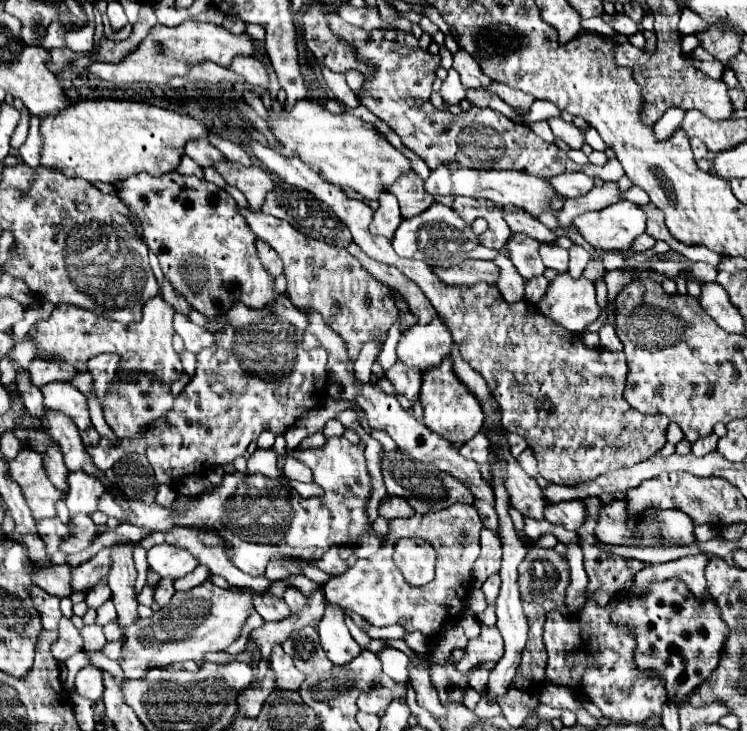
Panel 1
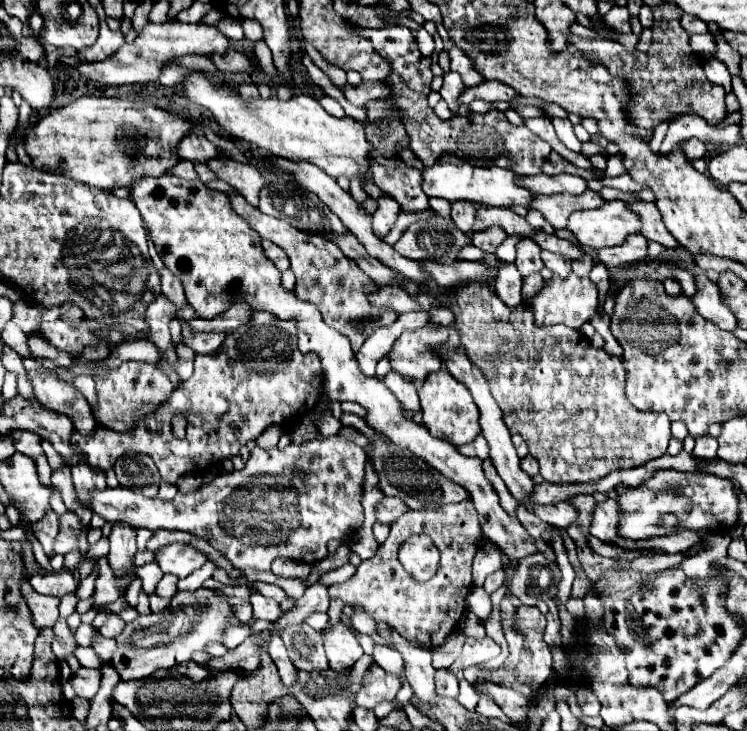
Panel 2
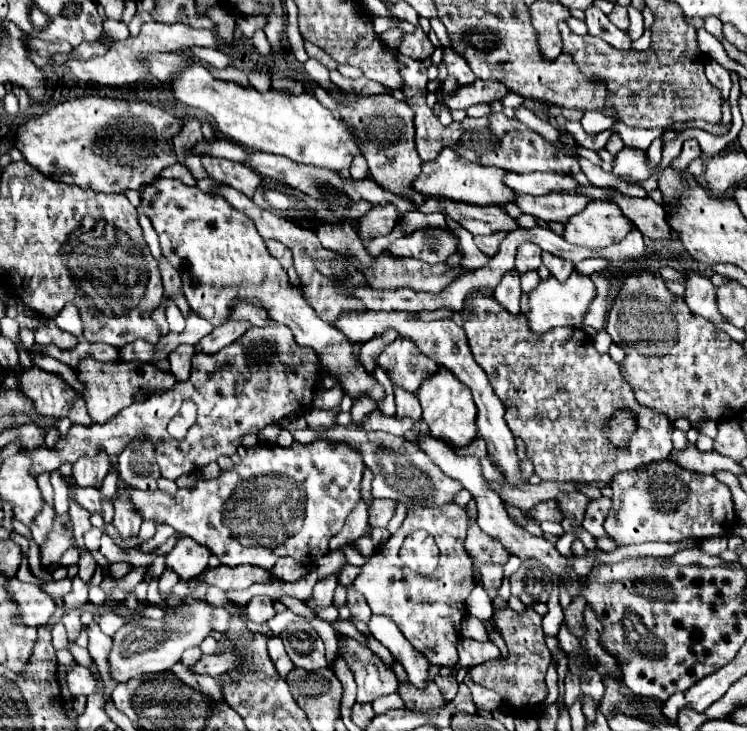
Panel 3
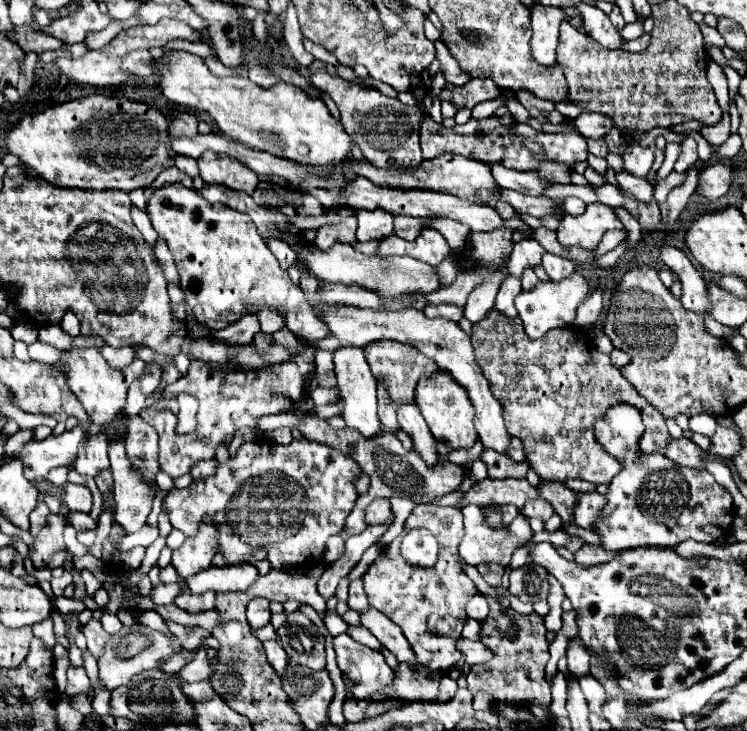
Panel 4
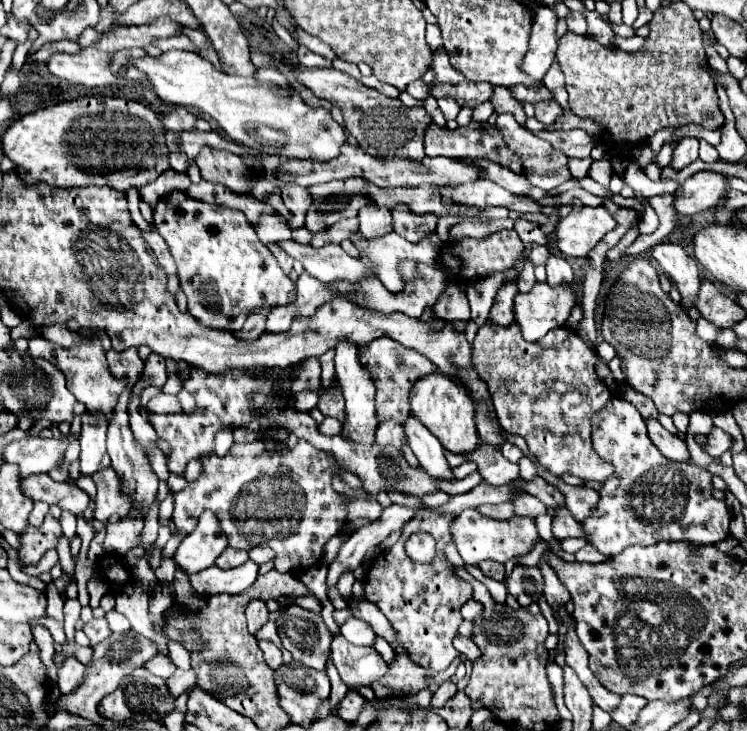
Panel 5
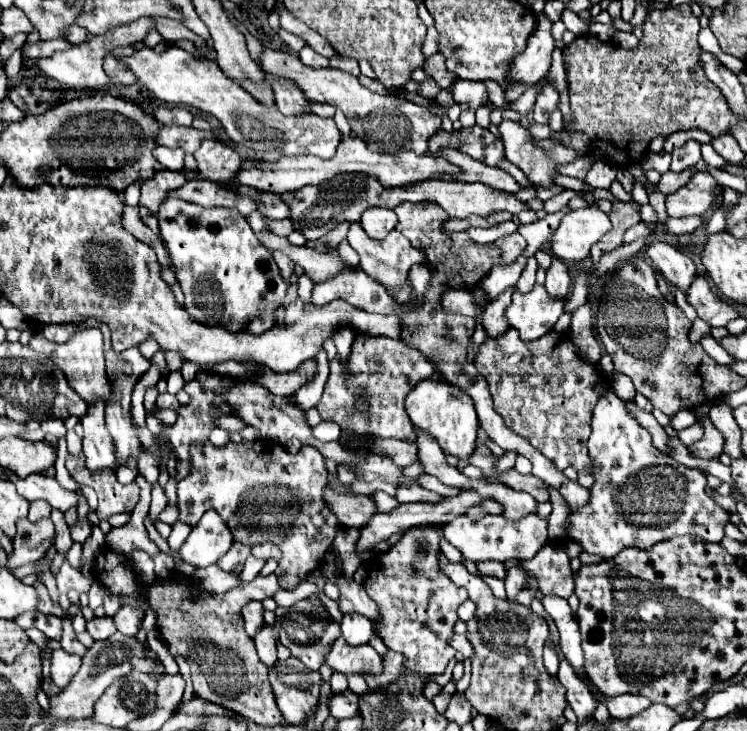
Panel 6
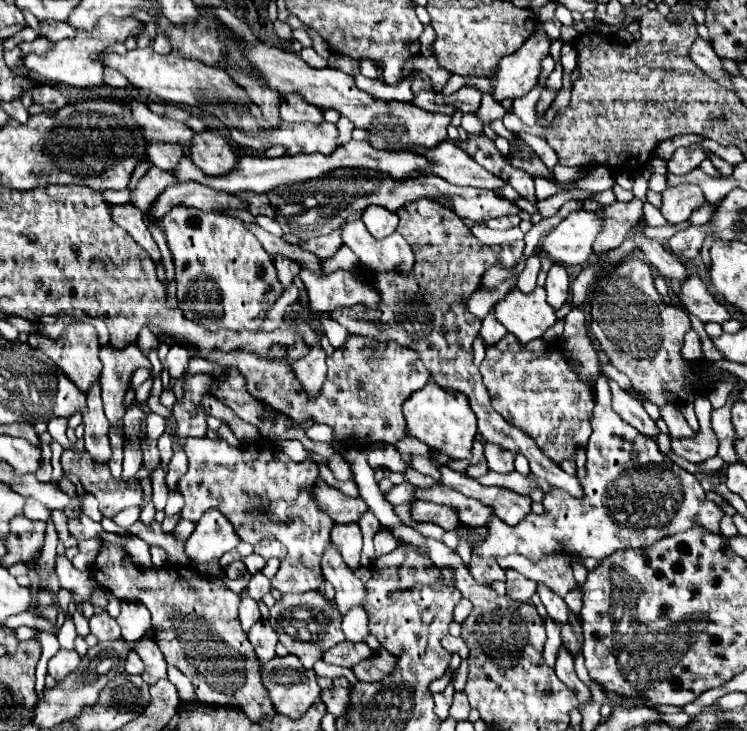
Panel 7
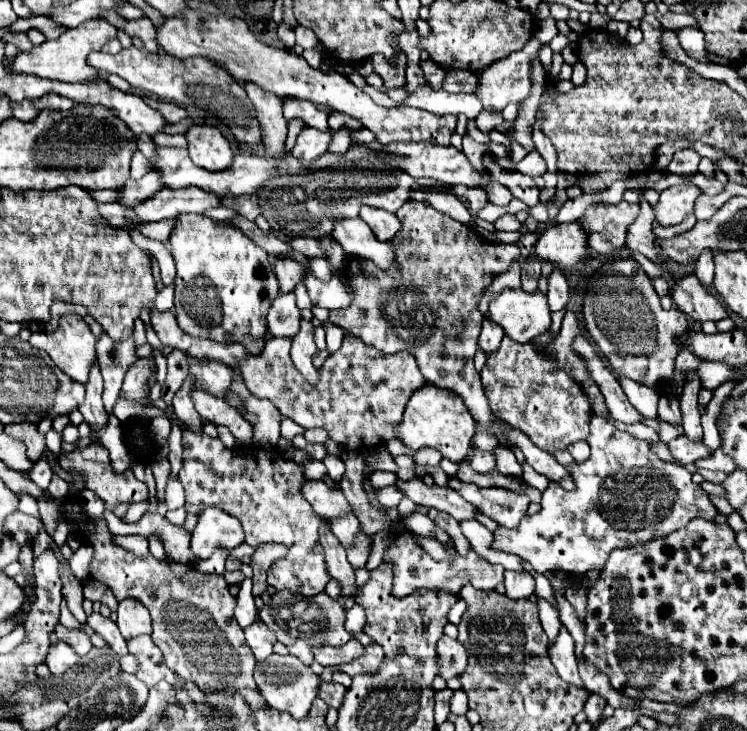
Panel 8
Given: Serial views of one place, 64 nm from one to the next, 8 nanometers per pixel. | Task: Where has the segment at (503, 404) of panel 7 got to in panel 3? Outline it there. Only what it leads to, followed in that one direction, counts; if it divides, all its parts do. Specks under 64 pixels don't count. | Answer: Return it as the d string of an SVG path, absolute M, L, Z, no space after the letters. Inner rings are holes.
M472 290L464 298L462 308L462 328L466 332L474 360L484 368L492 384L494 394L500 398L506 410L506 424L514 436L520 436L526 444L526 454L534 462L536 474L542 480L556 482L592 482L592 480L610 480L614 474L624 470L636 470L642 464L666 460L672 452L672 424L658 412L640 408L632 396L630 384L624 380L620 366L608 356L600 354L592 342L580 340L580 328L554 328L544 334L532 332L528 318L518 312L510 314L496 302L490 294ZM616 410L628 410L636 416L636 432L632 434L626 448L616 448L606 440L604 432L608 420Z

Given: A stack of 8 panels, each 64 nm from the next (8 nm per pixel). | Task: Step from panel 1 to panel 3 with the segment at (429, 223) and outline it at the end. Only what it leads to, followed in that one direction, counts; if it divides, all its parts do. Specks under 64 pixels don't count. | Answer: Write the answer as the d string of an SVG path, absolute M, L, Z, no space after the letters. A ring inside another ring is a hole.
M424 228L398 238L388 250L402 258L418 258L428 260L428 264L438 264L458 252L458 238L446 228Z

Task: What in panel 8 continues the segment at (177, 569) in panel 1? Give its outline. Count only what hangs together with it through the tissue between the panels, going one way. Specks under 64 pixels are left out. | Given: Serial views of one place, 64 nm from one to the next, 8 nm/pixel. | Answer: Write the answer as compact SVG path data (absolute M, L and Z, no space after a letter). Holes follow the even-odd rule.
M206 508L200 518L198 524L192 532L192 542L190 542L190 550L194 552L196 558L210 558L218 548L226 548L232 550L238 544L244 542L244 532L240 528L240 522L234 516L228 516L226 512L222 512L220 508Z

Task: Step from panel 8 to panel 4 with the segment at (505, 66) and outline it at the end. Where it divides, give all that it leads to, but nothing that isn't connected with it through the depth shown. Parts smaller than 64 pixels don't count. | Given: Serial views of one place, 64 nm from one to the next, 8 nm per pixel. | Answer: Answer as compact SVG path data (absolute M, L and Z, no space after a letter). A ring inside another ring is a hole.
M530 6L532 16L532 54L538 64L552 66L556 64L556 48L558 48L558 26L566 18L562 8L556 6Z

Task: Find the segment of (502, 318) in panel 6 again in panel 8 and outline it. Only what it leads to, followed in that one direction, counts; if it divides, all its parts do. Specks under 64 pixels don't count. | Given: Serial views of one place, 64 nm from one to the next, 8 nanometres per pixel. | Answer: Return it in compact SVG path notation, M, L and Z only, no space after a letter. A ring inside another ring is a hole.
M486 318L484 324L482 324L480 338L478 338L478 346L488 354L488 352L492 352L492 350L496 350L500 346L502 336L504 336L504 330L496 322Z

